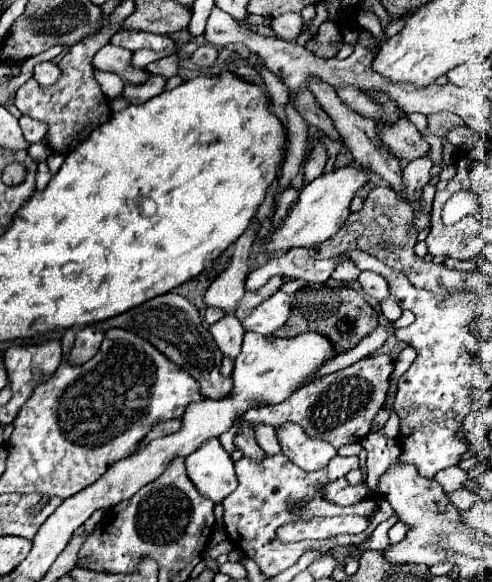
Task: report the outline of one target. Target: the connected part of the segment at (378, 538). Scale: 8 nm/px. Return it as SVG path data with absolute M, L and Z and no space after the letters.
M392 516L390 520L382 522L382 524L372 532L372 536L370 536L366 542L354 546L354 550L352 550L350 554L334 556L334 558L336 558L336 560L342 560L342 558L346 558L346 556L358 556L358 554L362 554L362 552L366 552L366 550L384 550L386 544L390 544L390 542L388 542L388 530L390 530L390 526L392 526L394 522L398 522L398 516Z

